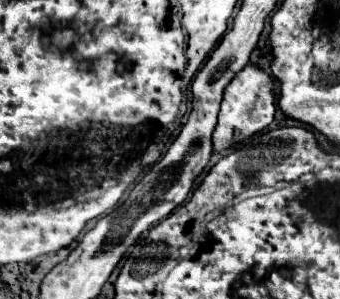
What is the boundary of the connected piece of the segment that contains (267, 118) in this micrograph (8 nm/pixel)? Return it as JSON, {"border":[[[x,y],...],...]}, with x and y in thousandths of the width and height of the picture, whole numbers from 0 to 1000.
{"border":[[[726,211],[662,291],[650,371],[644,371],[644,411],[626,438],[626,492],[632,505],[656,505],[691,478],[709,478],[715,465],[774,438],[791,425],[809,398],[809,264],[785,251],[768,224],[750,211]]]}

